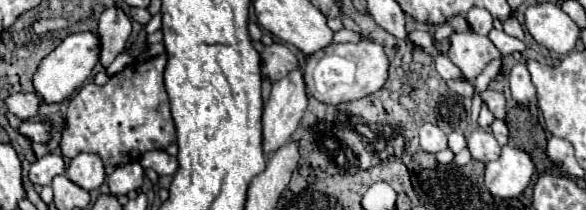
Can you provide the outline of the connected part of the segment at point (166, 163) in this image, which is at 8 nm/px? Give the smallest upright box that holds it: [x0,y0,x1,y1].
[139,150,179,176]

